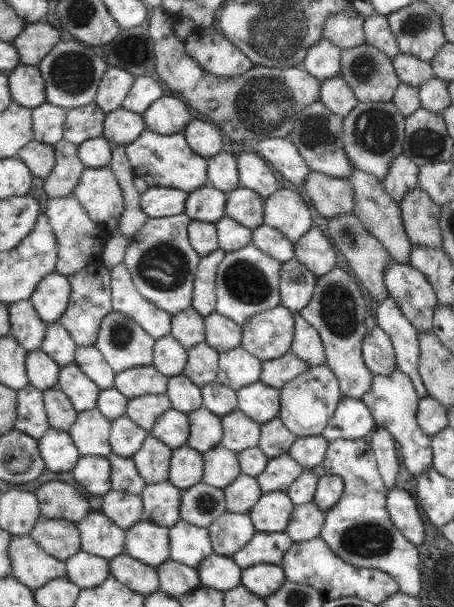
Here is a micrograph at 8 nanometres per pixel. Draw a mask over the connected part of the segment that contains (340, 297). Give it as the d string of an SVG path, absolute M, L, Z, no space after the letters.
M336 267L330 273L317 277L317 287L310 304L299 311L316 330L319 330L327 352L327 365L339 378L344 397L363 399L373 385L375 374L362 358L362 340L368 332L366 316L370 307L352 276L348 276L346 270Z

